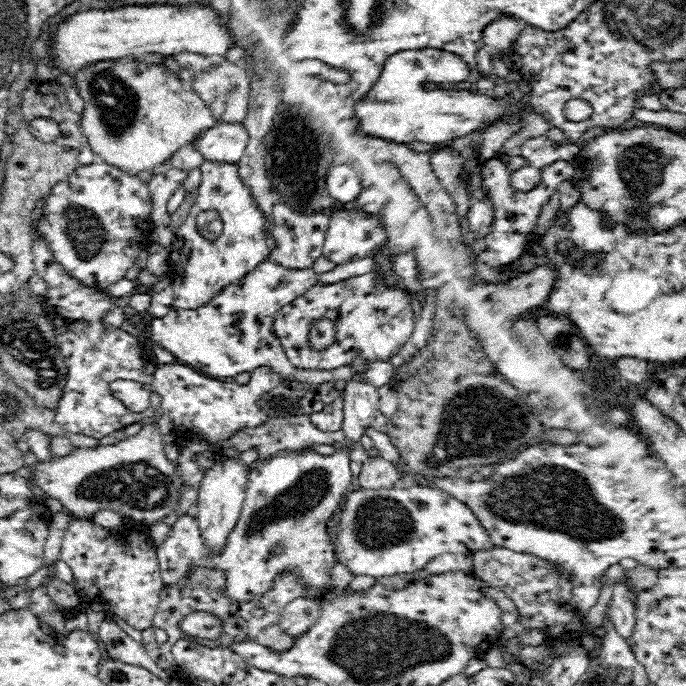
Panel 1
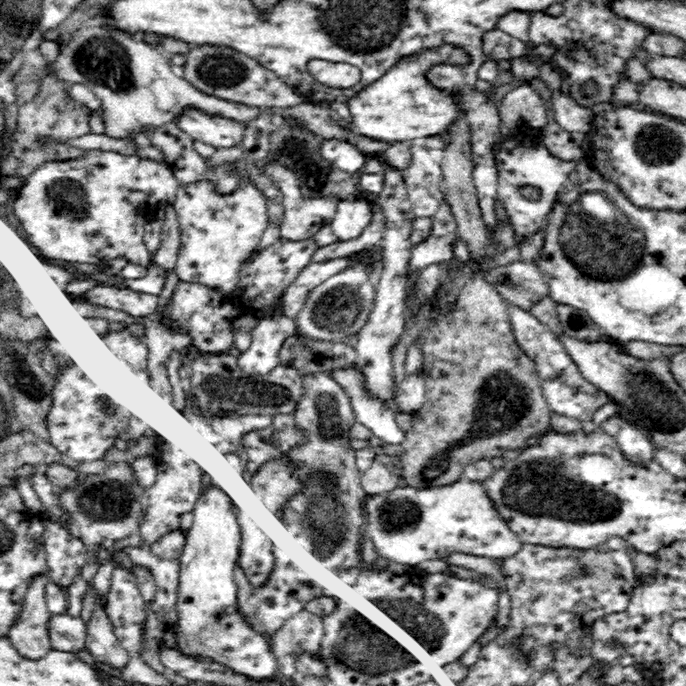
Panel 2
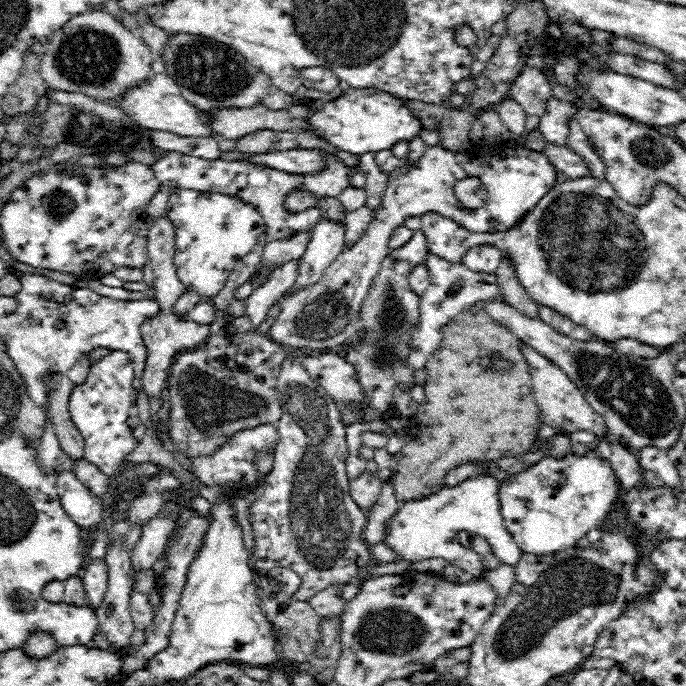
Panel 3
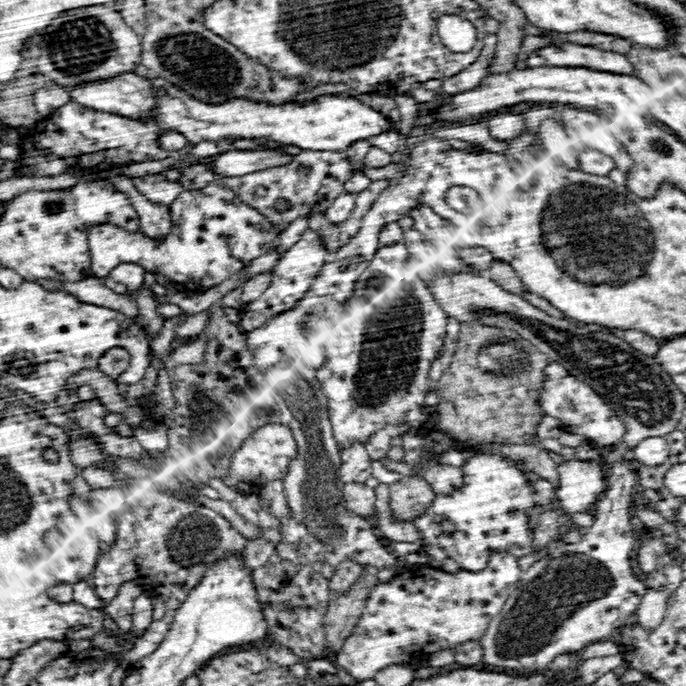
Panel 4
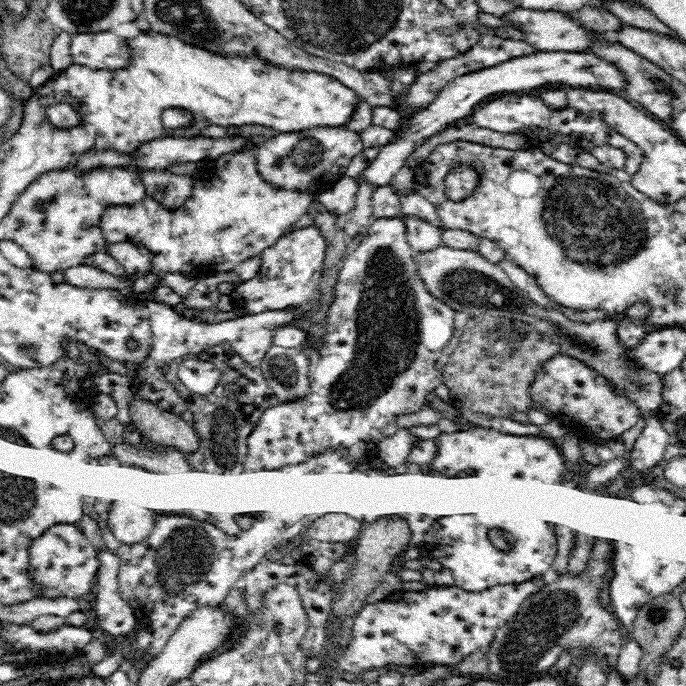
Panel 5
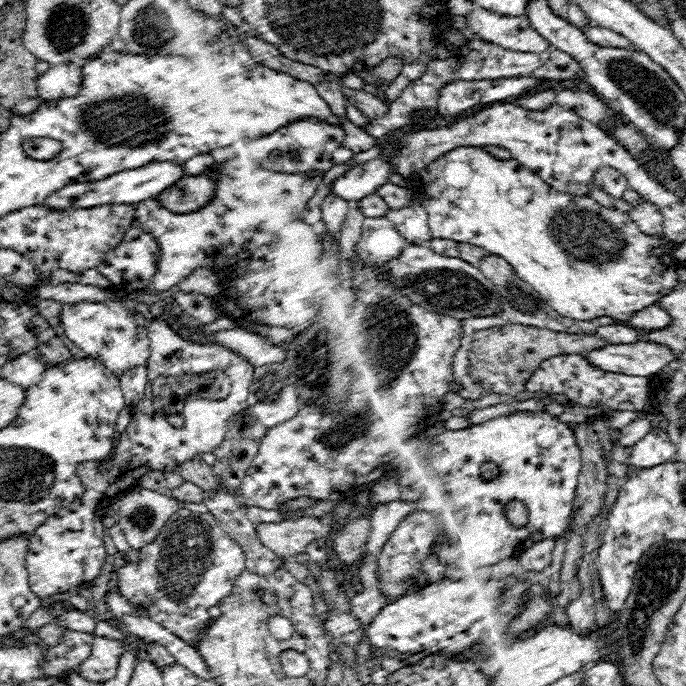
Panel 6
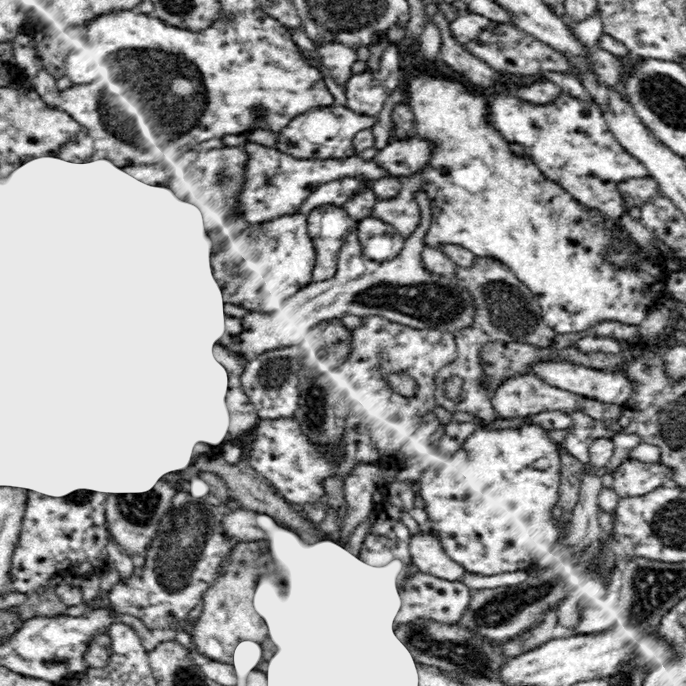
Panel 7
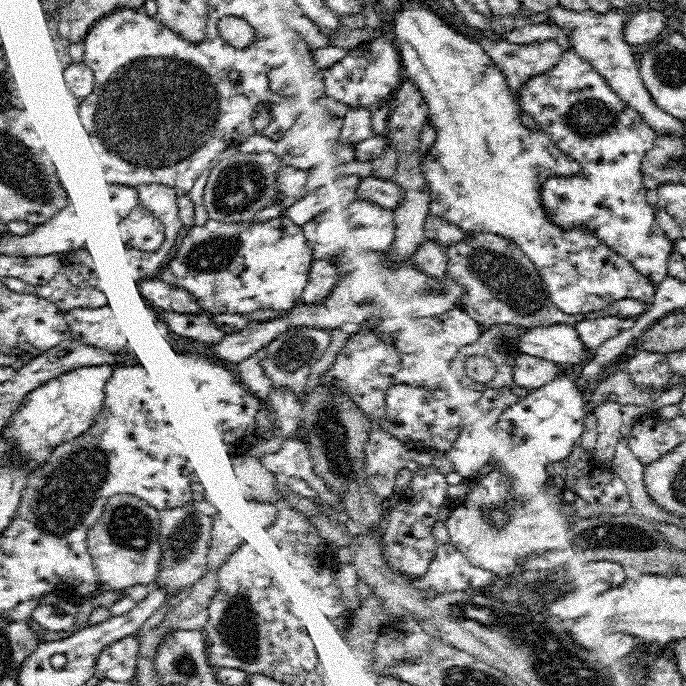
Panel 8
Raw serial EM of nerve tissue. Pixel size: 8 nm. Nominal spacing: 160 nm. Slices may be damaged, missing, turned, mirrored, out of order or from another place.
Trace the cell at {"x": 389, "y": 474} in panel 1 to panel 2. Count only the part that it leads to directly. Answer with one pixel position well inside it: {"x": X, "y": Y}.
{"x": 386, "y": 473}

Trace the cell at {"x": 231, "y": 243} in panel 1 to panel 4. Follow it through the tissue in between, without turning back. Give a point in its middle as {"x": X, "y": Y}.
{"x": 214, "y": 235}

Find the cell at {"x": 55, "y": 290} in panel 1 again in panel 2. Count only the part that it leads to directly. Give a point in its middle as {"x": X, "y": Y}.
{"x": 77, "y": 423}

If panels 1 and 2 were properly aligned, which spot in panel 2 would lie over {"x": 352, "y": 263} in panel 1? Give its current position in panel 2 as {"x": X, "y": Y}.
{"x": 375, "y": 236}

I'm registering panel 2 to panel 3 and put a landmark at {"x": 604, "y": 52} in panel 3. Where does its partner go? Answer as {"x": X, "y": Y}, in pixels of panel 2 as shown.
{"x": 615, "y": 41}

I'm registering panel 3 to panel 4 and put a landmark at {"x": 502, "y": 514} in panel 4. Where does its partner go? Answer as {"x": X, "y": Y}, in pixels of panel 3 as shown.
{"x": 497, "y": 518}

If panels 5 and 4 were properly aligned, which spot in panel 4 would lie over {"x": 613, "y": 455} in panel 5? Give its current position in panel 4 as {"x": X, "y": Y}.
{"x": 616, "y": 463}

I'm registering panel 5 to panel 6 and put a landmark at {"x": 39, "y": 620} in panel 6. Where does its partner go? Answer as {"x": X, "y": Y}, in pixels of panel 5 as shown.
{"x": 36, "y": 641}

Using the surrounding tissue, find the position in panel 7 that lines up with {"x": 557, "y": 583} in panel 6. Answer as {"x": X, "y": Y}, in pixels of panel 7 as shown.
{"x": 551, "y": 607}

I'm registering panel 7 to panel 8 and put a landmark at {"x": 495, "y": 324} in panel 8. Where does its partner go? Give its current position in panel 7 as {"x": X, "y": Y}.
{"x": 481, "y": 340}

